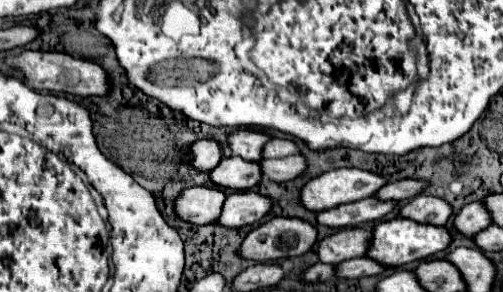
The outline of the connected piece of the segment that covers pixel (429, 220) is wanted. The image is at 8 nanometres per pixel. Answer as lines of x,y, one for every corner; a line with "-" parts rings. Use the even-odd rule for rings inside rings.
418,195
418,197
410,199
400,209
400,217
412,219
422,225
444,225
448,221
450,213
452,213
452,207
444,199
426,197
426,195

